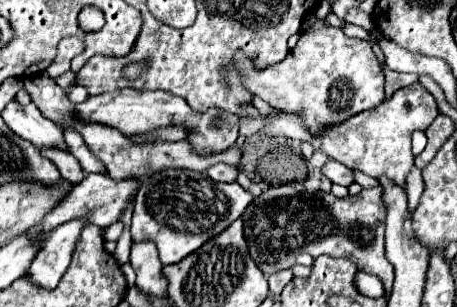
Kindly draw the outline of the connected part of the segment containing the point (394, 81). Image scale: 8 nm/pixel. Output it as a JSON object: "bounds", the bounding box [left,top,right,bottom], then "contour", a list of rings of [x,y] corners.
{"bounds":[384,65,418,97],"contour":[[[384,65],[384,77],[386,77],[386,97],[390,97],[396,89],[402,89],[406,85],[412,85],[418,81],[418,75],[404,75],[394,73],[388,65]]]}

